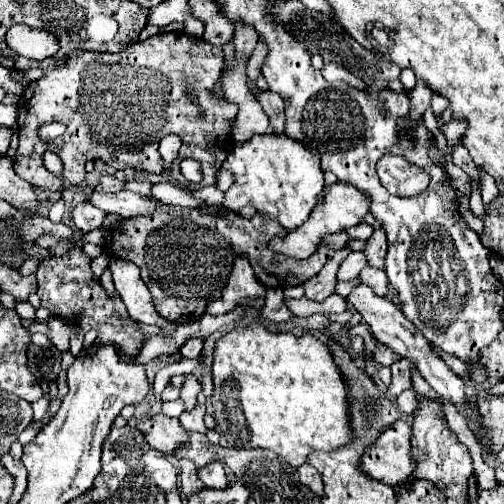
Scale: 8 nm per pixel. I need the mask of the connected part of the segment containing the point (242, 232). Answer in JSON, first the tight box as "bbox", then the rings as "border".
{"bbox":[104,205,348,325],"border":[[[162,205],[154,209],[154,215],[134,217],[134,223],[116,223],[104,251],[114,259],[126,259],[138,265],[142,281],[154,299],[156,311],[164,319],[182,325],[198,321],[206,313],[210,301],[222,297],[232,273],[232,265],[238,257],[248,257],[262,285],[286,289],[302,285],[314,277],[324,263],[348,241],[346,231],[326,235],[308,259],[298,261],[268,249],[268,241],[272,237],[284,235],[284,227],[272,219],[266,219],[262,213],[256,213],[252,219],[244,219],[226,207],[204,205],[202,209],[184,209]]]}

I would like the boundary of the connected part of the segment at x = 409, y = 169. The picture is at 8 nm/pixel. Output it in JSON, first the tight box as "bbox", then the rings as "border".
{"bbox":[378,157,430,197],"border":[[[382,157],[378,163],[378,175],[382,185],[400,197],[410,197],[418,191],[424,191],[430,181],[420,167],[410,165],[400,157]]]}

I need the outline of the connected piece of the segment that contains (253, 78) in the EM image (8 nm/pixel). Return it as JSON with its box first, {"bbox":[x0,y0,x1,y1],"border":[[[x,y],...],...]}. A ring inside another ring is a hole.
{"bbox":[247,42,268,97],"border":[[[258,42],[247,65],[247,76],[248,79],[253,83],[252,87],[252,95],[254,97],[258,97],[258,87],[256,85],[256,81],[258,81],[258,77],[261,75],[260,69],[262,67],[262,63],[268,54],[268,47],[265,43]]]}

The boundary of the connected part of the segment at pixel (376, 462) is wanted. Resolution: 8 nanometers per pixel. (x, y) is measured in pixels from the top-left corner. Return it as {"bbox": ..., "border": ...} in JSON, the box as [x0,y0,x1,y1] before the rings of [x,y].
{"bbox":[360,419,410,487],"border":[[[398,419],[388,427],[360,459],[360,469],[390,487],[400,485],[410,475],[410,427]]]}

